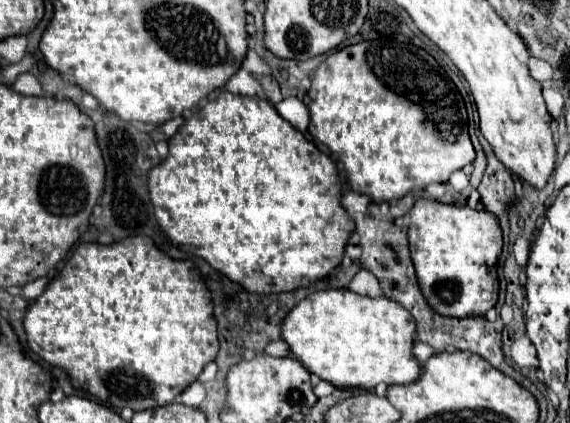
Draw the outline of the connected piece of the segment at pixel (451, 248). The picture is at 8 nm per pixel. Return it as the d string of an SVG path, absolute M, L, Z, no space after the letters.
M418 199L410 217L410 253L420 289L430 307L448 317L484 315L492 309L498 301L496 263L502 251L502 229L496 215L432 199Z

